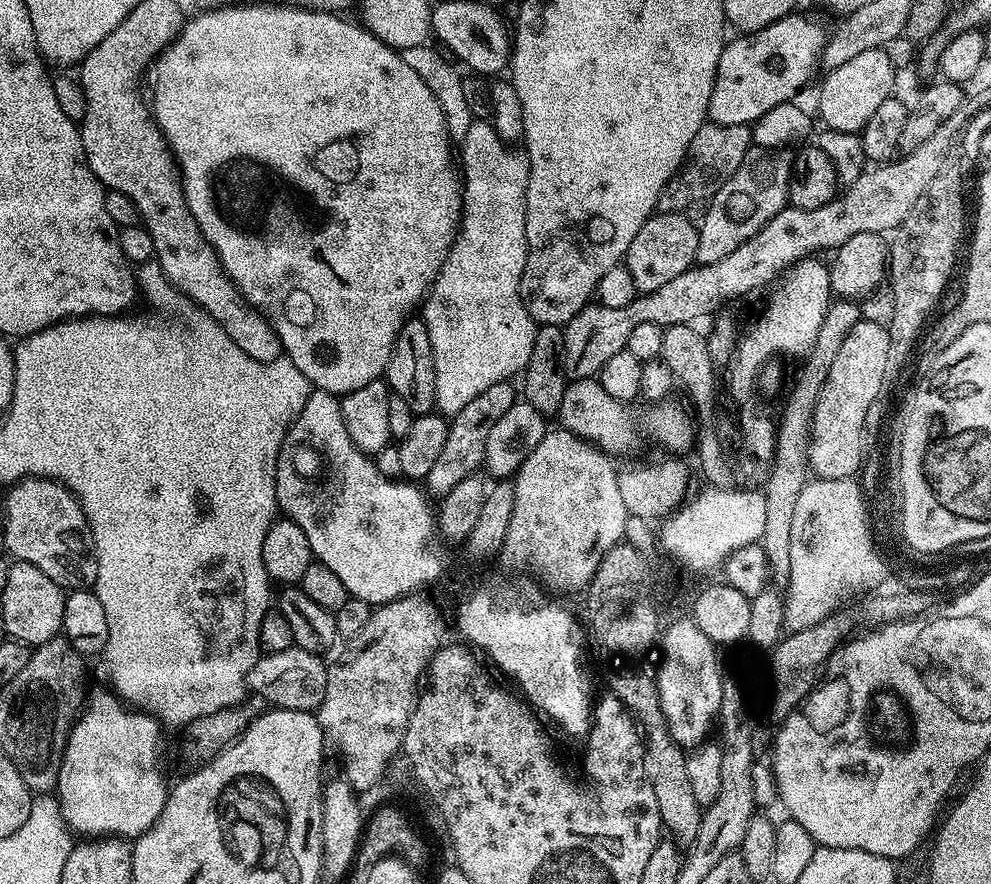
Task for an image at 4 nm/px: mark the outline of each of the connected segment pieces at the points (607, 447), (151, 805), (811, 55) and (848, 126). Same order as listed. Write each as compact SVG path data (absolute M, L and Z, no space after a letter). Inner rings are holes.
M589 378L586 380L574 380L569 383L568 389L562 394L562 406L558 413L558 420L563 427L575 436L581 436L590 444L595 444L601 452L609 457L628 456L636 452L644 444L651 428L664 424L657 430L656 436L664 444L672 444L676 452L684 447L689 447L690 436L684 432L675 432L668 423L675 418L676 412L668 402L656 402L651 405L648 416L644 412L635 412L631 403L610 398L606 390L602 390L599 379Z
M96 692L93 696L91 693L86 707L81 711L68 736L64 761L60 767L58 799L64 820L73 833L88 832L84 834L92 838L101 837L103 834L117 838L135 838L141 836L155 822L158 814L162 814L162 806L169 794L169 789L166 784L164 788L164 780L160 777L160 768L156 765L158 724L150 716L127 710L111 695L108 696L102 692Z
M801 14L783 16L778 22L766 26L757 32L746 32L737 35L737 40L729 39L722 50L722 58L718 58L718 70L714 78L714 90L710 94L708 120L714 124L747 124L751 125L766 110L771 110L782 102L792 100L795 92L807 82L810 68L817 64L824 51L826 32L816 24L811 24Z
M883 47L865 50L864 53L850 58L850 62L844 63L843 66L831 69L827 75L820 84L820 116L824 119L823 127L833 132L860 134L863 133L866 122L870 122L874 110L878 110L878 106L882 106L882 102L886 102L893 95L892 87L896 84L898 70L892 65L887 47Z

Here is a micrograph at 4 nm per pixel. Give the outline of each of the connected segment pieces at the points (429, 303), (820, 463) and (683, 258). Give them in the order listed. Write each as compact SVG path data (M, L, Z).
M473 119L472 125L466 131L464 140L458 144L458 164L462 169L462 191L464 193L464 210L460 218L460 226L456 234L456 241L448 252L448 261L442 266L442 270L436 275L436 281L428 289L426 299L422 304L422 319L428 337L430 346L434 354L434 370L436 371L436 408L439 409L445 417L451 418L466 406L466 402L471 402L473 398L478 398L482 390L495 384L503 384L511 381L512 375L523 373L526 362L530 358L530 350L534 347L534 338L538 327L536 321L530 318L528 311L524 309L524 303L520 300L520 283L522 282L522 270L526 266L526 190L528 189L528 157L519 151L510 152L509 145L500 141L498 134L487 119Z
M862 318L858 322L858 326L854 326L854 330L850 330L850 335L843 340L841 348L838 350L838 355L834 358L834 363L830 365L830 374L824 378L824 385L822 386L822 394L818 398L818 402L810 411L810 418L812 418L812 425L810 425L810 454L808 455L808 466L813 477L819 479L846 479L848 477L855 477L860 469L856 467L856 460L863 463L860 458L860 427L864 421L864 408L868 408L868 404L872 404L872 396L876 396L876 388L880 388L880 372L884 372L885 361L890 354L890 334L886 328L880 332L879 319Z
M657 211L648 217L642 230L634 234L634 242L630 242L622 263L630 270L630 278L634 278L637 293L658 290L658 286L678 278L678 274L696 264L698 228L688 218L683 212Z

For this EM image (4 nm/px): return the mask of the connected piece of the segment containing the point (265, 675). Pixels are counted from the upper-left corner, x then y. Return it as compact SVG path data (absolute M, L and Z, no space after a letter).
M295 646L281 652L261 655L248 675L247 691L261 696L273 709L289 708L295 712L312 712L319 709L324 691L328 669L319 655L312 655Z

